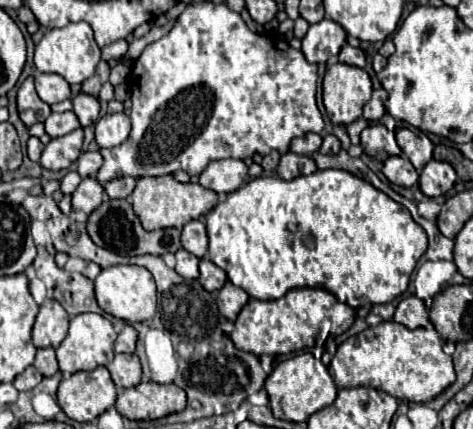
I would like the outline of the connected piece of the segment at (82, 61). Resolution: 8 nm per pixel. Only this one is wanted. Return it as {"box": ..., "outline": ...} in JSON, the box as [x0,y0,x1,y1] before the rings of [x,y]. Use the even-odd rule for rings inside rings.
{"box":[35,21,101,85],"outline":[[[85,21],[71,23],[61,29],[49,29],[35,47],[35,67],[43,73],[59,73],[71,85],[89,79],[95,73],[99,59],[101,59],[101,49],[93,39],[91,25]]]}

